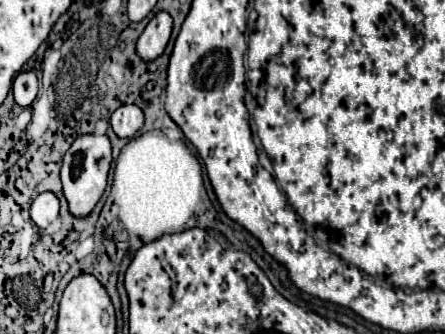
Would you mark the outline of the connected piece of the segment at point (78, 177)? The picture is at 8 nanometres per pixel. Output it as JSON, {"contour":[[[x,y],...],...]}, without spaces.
{"contour":[[[85,133],[73,141],[73,145],[69,147],[69,151],[63,157],[63,167],[61,167],[63,193],[69,201],[69,211],[73,215],[85,217],[91,213],[91,209],[101,199],[101,195],[107,187],[109,167],[111,167],[111,141],[107,135]]]}

